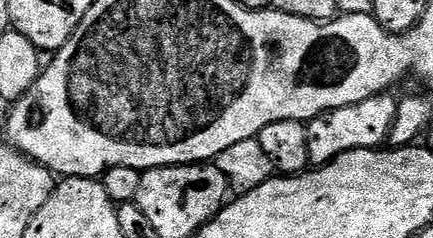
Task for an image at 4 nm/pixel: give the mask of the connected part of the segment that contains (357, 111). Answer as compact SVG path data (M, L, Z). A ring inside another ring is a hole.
M390 92L370 97L361 103L346 105L340 109L331 109L327 113L315 117L307 125L309 135L309 162L318 167L328 165L341 155L358 149L378 150L388 144L391 128L395 122L399 101L391 98Z

